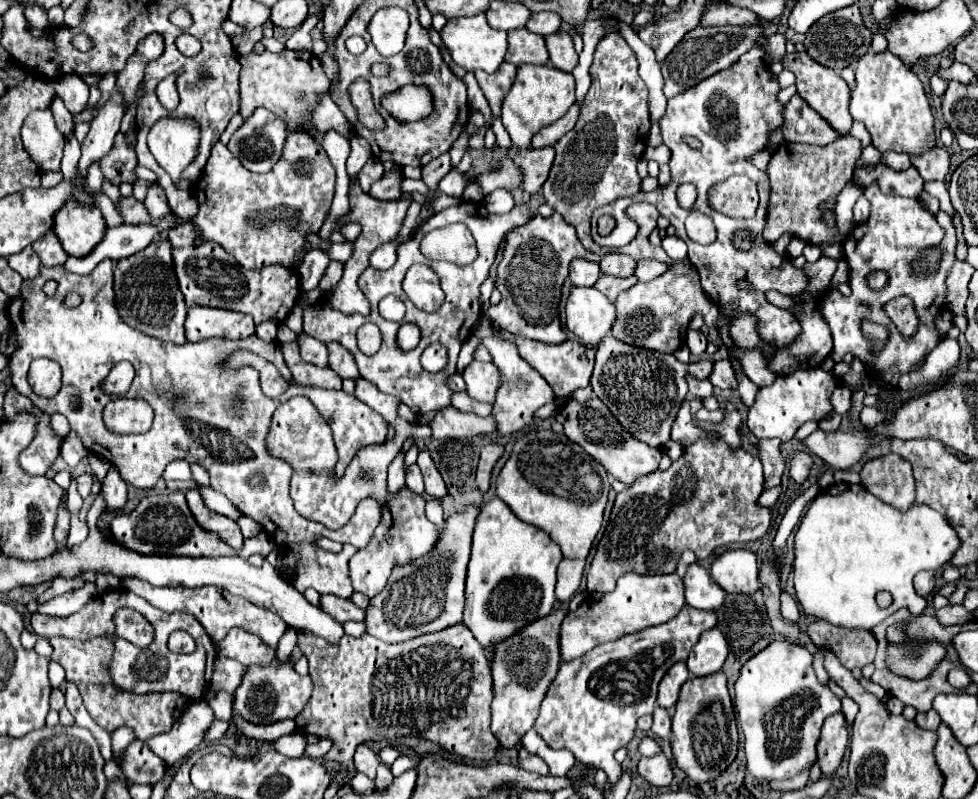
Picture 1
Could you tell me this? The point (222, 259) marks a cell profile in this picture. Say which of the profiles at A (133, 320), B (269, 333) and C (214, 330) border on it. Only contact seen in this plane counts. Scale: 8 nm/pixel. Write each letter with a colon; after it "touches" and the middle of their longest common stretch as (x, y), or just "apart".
A: touches (175, 273)
B: touches (266, 320)
C: touches (226, 309)

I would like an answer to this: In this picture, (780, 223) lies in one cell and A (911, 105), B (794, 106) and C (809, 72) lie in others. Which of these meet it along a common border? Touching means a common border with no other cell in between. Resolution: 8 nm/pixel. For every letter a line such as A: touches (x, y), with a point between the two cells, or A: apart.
A: touches (865, 128)
B: touches (811, 143)
C: touches (849, 130)

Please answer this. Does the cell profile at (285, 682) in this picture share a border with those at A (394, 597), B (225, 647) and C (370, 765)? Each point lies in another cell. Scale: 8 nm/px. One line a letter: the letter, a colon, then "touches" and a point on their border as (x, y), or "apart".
A: apart
B: touches (261, 663)
C: apart

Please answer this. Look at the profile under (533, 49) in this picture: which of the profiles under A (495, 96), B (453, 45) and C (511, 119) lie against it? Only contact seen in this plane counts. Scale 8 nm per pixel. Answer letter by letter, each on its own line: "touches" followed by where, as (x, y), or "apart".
A: touches (511, 62)
B: touches (507, 46)
C: touches (533, 64)

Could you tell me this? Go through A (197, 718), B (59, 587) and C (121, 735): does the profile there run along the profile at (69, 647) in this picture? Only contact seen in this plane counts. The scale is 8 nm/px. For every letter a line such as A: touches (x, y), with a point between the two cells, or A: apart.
A: touches (173, 724)
B: apart
C: touches (128, 727)

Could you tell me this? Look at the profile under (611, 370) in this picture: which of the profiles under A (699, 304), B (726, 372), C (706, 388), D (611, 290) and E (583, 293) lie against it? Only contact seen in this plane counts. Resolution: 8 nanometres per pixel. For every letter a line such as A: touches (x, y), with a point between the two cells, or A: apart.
A: touches (639, 346)
B: touches (711, 369)
C: touches (696, 379)
D: apart
E: touches (602, 339)

